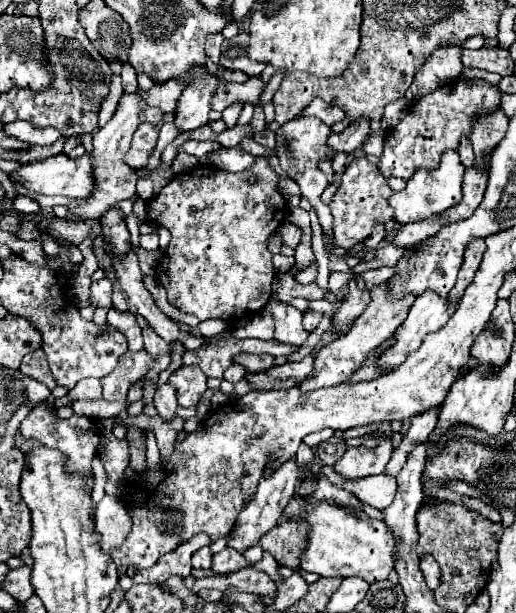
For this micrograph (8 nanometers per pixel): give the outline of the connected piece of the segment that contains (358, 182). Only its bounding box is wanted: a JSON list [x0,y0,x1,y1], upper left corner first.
[330,158,394,248]

